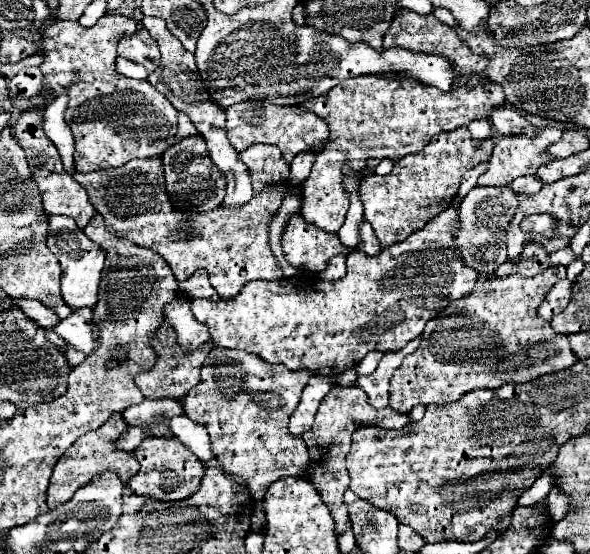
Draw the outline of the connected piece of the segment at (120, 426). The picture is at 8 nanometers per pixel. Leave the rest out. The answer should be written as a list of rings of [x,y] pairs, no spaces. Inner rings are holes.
[[[113,413],[105,425],[101,425],[91,433],[85,433],[83,437],[79,437],[79,441],[75,441],[75,445],[71,445],[71,449],[67,449],[67,453],[63,453],[49,481],[49,489],[47,489],[49,509],[55,509],[55,505],[69,501],[75,495],[75,489],[81,489],[83,485],[87,485],[87,481],[91,481],[95,473],[103,473],[103,469],[115,469],[115,473],[119,473],[119,479],[127,485],[127,481],[139,471],[139,463],[135,461],[135,453],[125,453],[123,449],[115,449],[115,441],[125,431],[127,431],[127,423],[123,421],[123,415]]]

